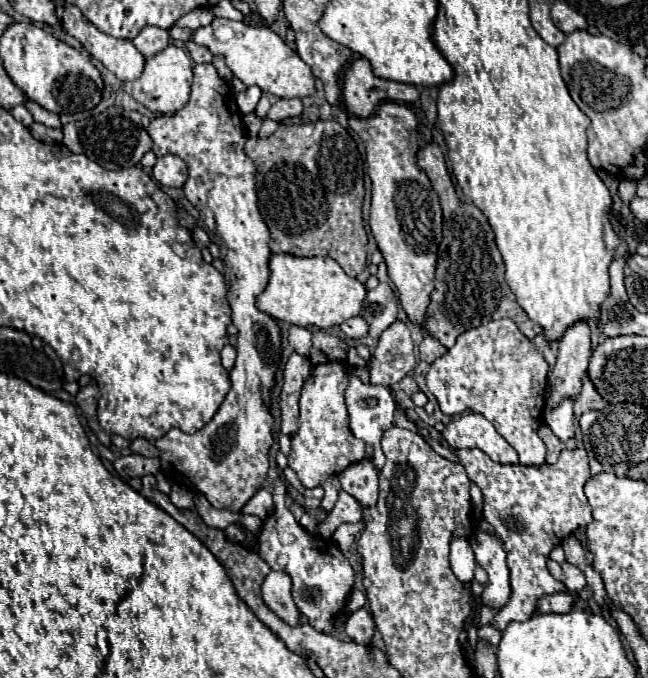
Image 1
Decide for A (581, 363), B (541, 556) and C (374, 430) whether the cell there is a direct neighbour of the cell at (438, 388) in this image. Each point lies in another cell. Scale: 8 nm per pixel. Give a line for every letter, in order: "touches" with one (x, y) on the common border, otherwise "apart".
A: touches (546, 391)
B: touches (531, 465)
C: apart

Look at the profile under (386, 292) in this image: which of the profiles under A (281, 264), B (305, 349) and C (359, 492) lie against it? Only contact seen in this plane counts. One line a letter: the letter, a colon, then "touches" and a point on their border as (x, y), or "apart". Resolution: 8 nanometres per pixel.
A: touches (362, 302)
B: apart
C: apart

